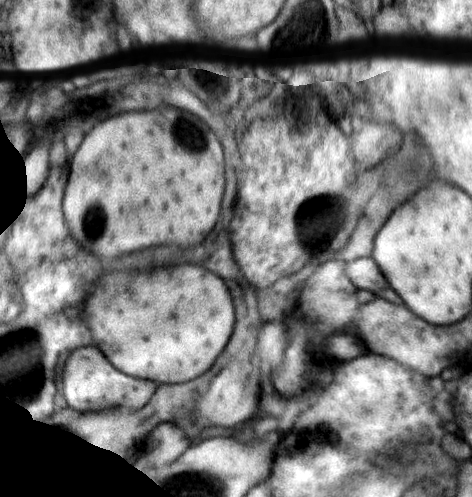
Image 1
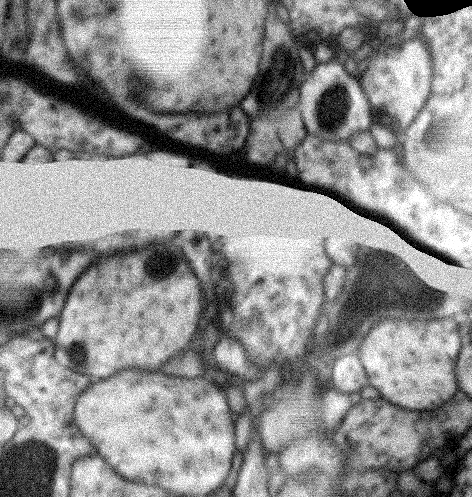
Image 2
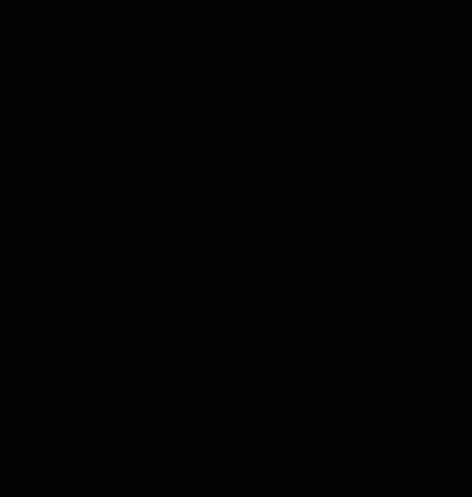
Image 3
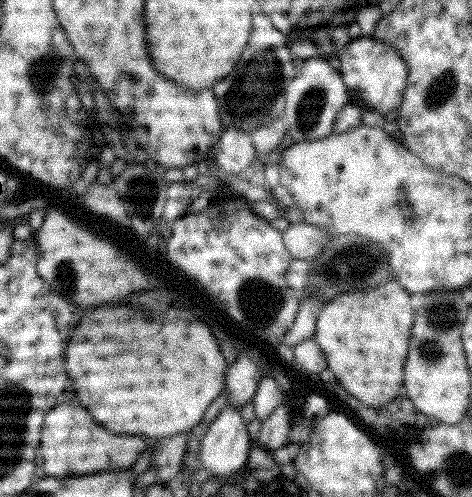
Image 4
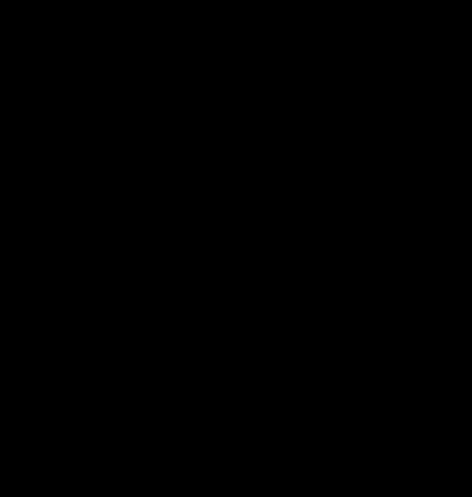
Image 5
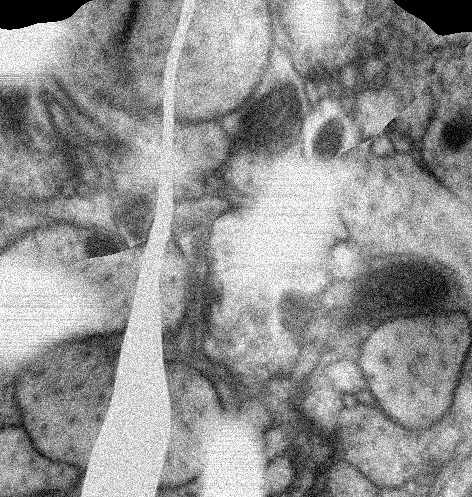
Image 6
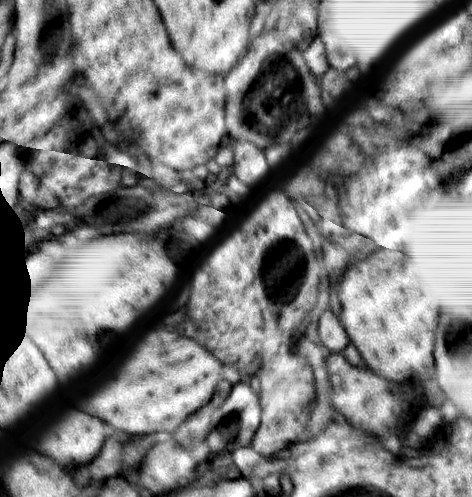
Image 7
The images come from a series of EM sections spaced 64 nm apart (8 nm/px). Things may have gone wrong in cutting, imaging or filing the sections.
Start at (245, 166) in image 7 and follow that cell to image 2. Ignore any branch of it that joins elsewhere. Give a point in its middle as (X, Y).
(262, 145)

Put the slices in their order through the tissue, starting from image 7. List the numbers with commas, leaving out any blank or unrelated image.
7, 1, 4, 6, 2

